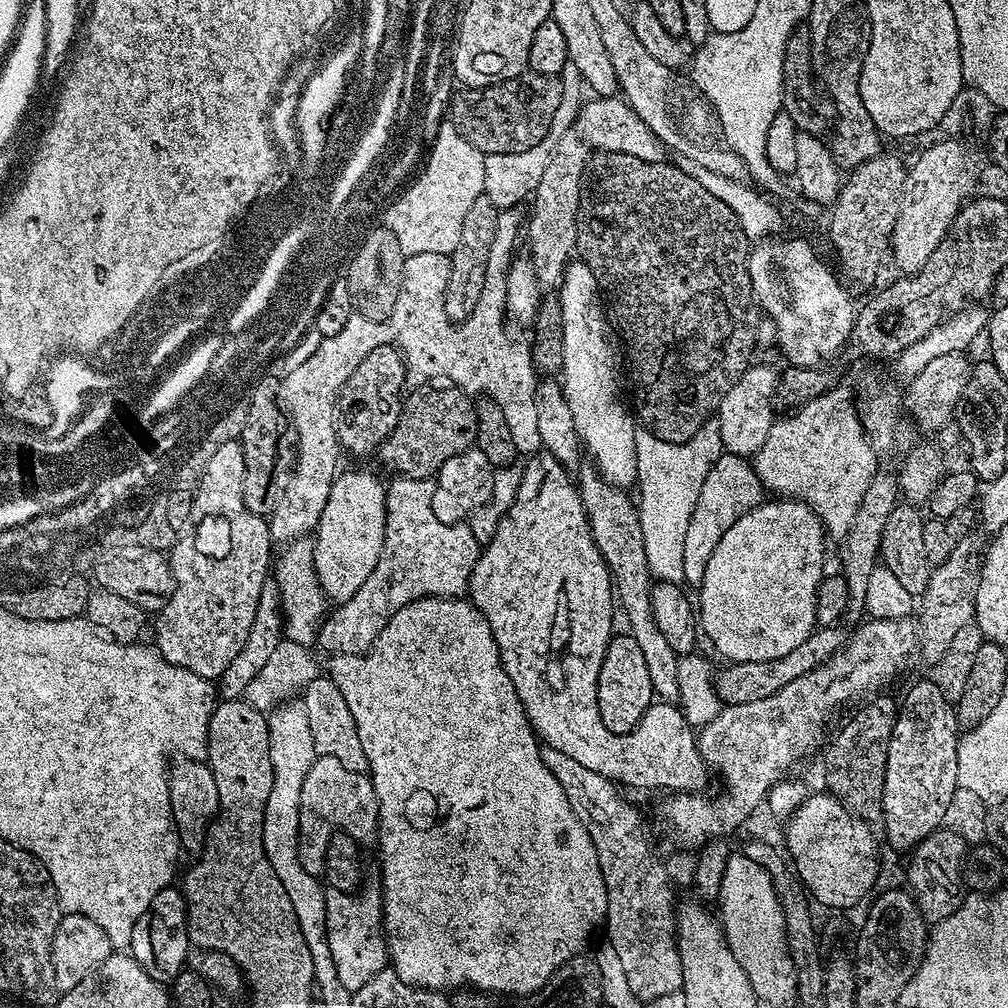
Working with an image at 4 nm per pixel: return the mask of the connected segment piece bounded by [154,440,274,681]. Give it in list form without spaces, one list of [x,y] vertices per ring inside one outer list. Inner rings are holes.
[[[239,440],[226,442],[219,447],[210,462],[206,462],[196,490],[194,519],[196,525],[180,541],[170,548],[170,563],[176,589],[166,606],[160,609],[156,620],[154,646],[174,666],[180,666],[198,674],[204,680],[215,681],[221,677],[230,662],[238,656],[249,637],[250,626],[254,623],[254,612],[258,607],[262,584],[269,575],[274,560],[274,541],[268,531],[269,521],[255,516],[242,498],[244,477],[244,455]]]

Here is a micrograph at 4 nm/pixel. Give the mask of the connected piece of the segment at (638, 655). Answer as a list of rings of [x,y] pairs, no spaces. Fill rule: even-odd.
[[[613,635],[602,662],[602,670],[598,674],[598,714],[602,714],[606,730],[619,736],[635,730],[642,722],[646,710],[654,703],[650,670],[646,670],[646,657],[632,635],[623,635]]]

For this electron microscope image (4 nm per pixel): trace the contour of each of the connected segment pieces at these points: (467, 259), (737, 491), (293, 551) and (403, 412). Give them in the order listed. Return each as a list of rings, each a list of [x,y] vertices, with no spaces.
[[[482,195],[475,199],[473,206],[463,219],[462,236],[457,239],[457,248],[448,261],[450,278],[446,282],[444,309],[446,316],[455,324],[469,319],[478,298],[481,297],[482,285],[485,283],[486,264],[490,259],[490,246],[494,246],[494,234],[498,230],[500,212],[491,204],[490,198]]]
[[[725,454],[714,462],[714,470],[706,474],[706,482],[702,482],[702,491],[698,493],[698,503],[694,506],[694,514],[690,514],[690,526],[686,530],[686,542],[682,553],[682,570],[684,580],[699,586],[704,580],[704,565],[710,554],[722,542],[722,534],[734,526],[742,514],[751,508],[765,503],[766,489],[760,483],[755,467],[747,459],[731,454]]]
[[[308,538],[294,540],[283,549],[285,552],[281,556],[279,553],[274,564],[280,611],[283,613],[283,639],[309,646],[320,640],[320,626],[326,615],[326,597],[316,577],[312,545],[313,541]]]
[[[425,386],[409,391],[403,397],[400,406],[398,426],[394,426],[391,434],[380,443],[378,457],[397,477],[409,476],[415,480],[426,480],[435,477],[446,462],[446,458],[454,458],[454,454],[462,454],[473,447],[476,442],[476,405],[473,397],[455,386]]]

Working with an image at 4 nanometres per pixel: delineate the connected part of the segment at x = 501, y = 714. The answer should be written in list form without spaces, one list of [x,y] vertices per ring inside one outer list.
[[[429,596],[422,600],[415,600],[386,622],[382,634],[373,642],[371,648],[362,656],[354,654],[336,654],[326,669],[327,675],[342,690],[342,698],[346,698],[346,706],[350,706],[350,714],[354,714],[354,726],[358,726],[358,739],[362,741],[362,750],[366,750],[368,759],[368,772],[374,790],[378,794],[380,803],[380,826],[378,829],[378,841],[380,840],[380,856],[384,859],[384,876],[382,875],[382,899],[384,901],[384,930],[388,942],[388,954],[391,967],[404,979],[407,984],[414,984],[418,988],[431,988],[433,990],[449,990],[448,988],[460,988],[463,984],[469,984],[472,988],[481,988],[484,994],[511,994],[514,996],[526,996],[529,992],[537,992],[543,984],[553,976],[570,957],[583,953],[596,927],[601,927],[608,911],[608,891],[604,885],[604,875],[600,869],[600,852],[598,845],[592,841],[586,826],[579,821],[577,814],[567,801],[566,792],[559,785],[557,778],[548,768],[548,761],[540,754],[541,741],[538,739],[532,724],[526,718],[526,710],[518,698],[518,690],[514,690],[514,682],[510,674],[502,666],[502,658],[498,650],[498,642],[490,630],[490,622],[484,617],[476,605],[464,598],[445,598],[442,596]]]

